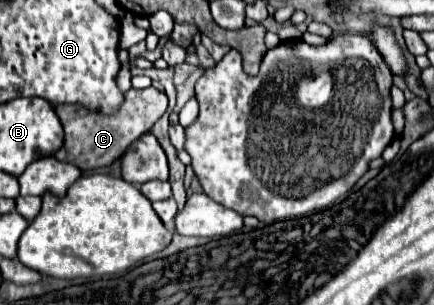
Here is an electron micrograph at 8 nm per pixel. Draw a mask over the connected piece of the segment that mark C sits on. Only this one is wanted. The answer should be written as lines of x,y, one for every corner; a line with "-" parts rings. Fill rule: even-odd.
131,88
125,94
125,102
113,116
103,116
101,112
91,112
83,108
81,104
59,104
55,106
55,112
63,124
65,130
65,142
55,152
55,158
61,162
71,162
79,170
93,170
101,166
109,166
117,158
125,154
125,150
143,134
147,134
153,124
165,114
167,110
167,96
165,92
159,92
157,88
145,88
135,90

